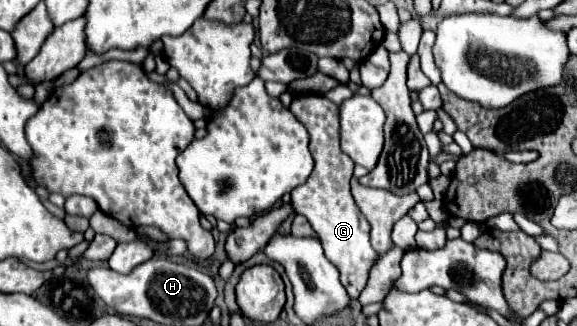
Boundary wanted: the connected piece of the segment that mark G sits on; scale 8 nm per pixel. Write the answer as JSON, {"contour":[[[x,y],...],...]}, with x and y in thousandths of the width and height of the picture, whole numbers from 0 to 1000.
{"contour":[[[525,291],[525,298],[511,298],[501,334],[518,371],[525,371],[525,383],[529,383],[529,396],[536,408],[536,457],[539,457],[539,475],[546,488],[546,518],[532,543],[532,555],[504,586],[504,623],[508,623],[515,653],[522,653],[522,660],[529,660],[536,672],[536,684],[542,690],[542,702],[553,721],[553,739],[556,739],[556,752],[563,764],[567,794],[588,825],[594,880],[601,887],[608,917],[619,917],[622,899],[633,887],[636,856],[640,856],[640,831],[650,813],[657,782],[653,782],[653,770],[643,764],[640,684],[622,653],[622,641],[619,641],[619,629],[615,629],[615,617],[608,604],[608,586],[605,586],[605,555],[612,543],[612,494],[588,457],[588,340],[584,340],[588,328],[577,310],[570,310],[567,298],[560,298],[560,291]]]}

